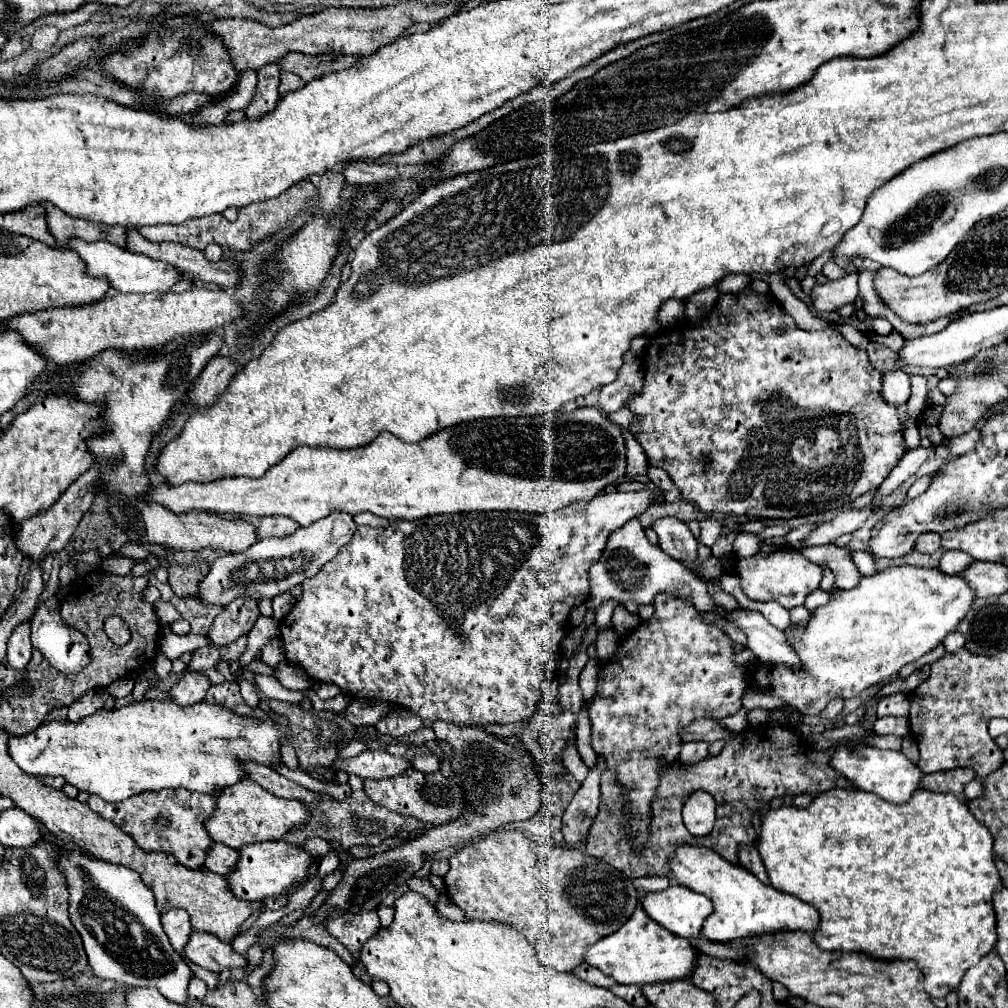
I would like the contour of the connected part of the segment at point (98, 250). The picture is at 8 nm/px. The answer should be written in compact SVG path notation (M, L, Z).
M70 238L68 240L68 250L76 252L80 256L80 260L86 266L86 270L84 270L86 276L106 280L110 286L114 286L122 294L168 292L182 278L174 266L170 266L166 262L160 262L160 260L152 260L150 256L144 256L144 254L128 252L128 250L116 246L116 244L110 244L110 242L92 242L92 244L88 244L80 238Z

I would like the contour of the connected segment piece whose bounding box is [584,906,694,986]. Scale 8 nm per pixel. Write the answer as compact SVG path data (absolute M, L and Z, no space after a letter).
M638 906L620 930L600 938L584 952L584 962L614 978L618 984L644 986L652 982L688 978L694 968L694 948L686 938L664 932L664 928L660 928L660 924L654 920L648 920L648 916L644 916L642 908Z

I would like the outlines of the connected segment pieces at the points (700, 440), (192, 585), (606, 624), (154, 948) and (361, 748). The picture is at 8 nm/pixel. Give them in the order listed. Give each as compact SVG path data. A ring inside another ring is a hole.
M744 288L738 294L722 294L718 298L714 312L700 326L682 322L678 326L664 328L660 336L650 338L648 342L648 348L644 352L644 370L646 376L640 396L632 396L632 400L628 400L628 408L640 420L640 424L636 428L630 428L630 432L642 444L648 462L652 466L666 470L674 480L674 484L680 488L682 498L698 504L698 508L704 510L706 514L722 512L722 514L736 514L762 520L762 518L794 518L838 508L854 502L864 492L878 488L906 452L906 444L902 438L902 420L896 416L896 408L890 408L888 404L884 404L884 398L880 398L882 376L870 364L868 352L848 344L846 338L838 332L800 330L794 324L794 320L784 312L784 308L774 300L772 294L756 296L750 288ZM700 456L708 456L712 464L708 464L708 468L690 468L696 466Z
M198 562L198 564L172 564L168 568L168 584L178 596L196 596L196 584L208 574L210 564Z
M606 604L604 608L598 608L596 610L596 628L598 630L610 630L612 626L612 622L610 622L610 618L612 618L612 610L616 608L618 604Z
M60 848L60 870L64 872L68 886L70 886L70 920L78 934L82 936L84 950L88 954L88 964L94 972L94 976L102 980L114 980L122 982L126 986L154 986L162 996L176 1004L188 1002L188 982L192 978L190 966L184 962L184 958L174 952L174 948L168 944L168 938L164 936L164 930L160 928L160 912L156 910L154 896L146 888L146 884L140 880L136 872L124 866L108 864L104 860L88 858L80 852L70 852L66 848Z
M358 740L351 741L342 752L337 755L338 759L350 758L360 755L360 753L368 750L368 746Z

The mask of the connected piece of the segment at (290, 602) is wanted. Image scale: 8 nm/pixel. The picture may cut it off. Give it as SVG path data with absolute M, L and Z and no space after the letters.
M280 594L280 596L276 596L274 598L274 618L276 620L282 620L288 612L290 612L290 608L294 606L294 596L292 594Z

